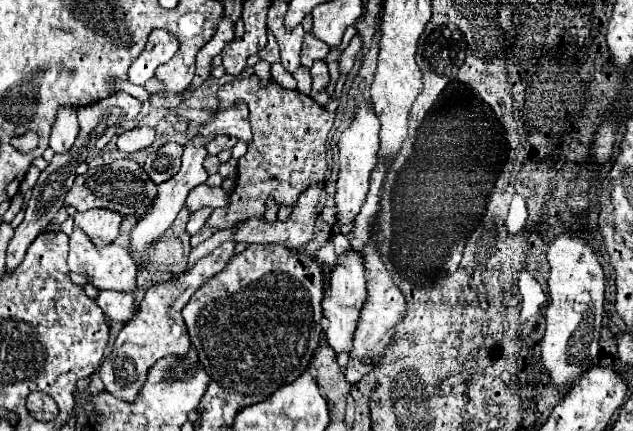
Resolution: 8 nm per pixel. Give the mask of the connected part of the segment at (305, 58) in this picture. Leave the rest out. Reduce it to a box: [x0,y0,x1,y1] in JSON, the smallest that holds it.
[302,18,330,66]

